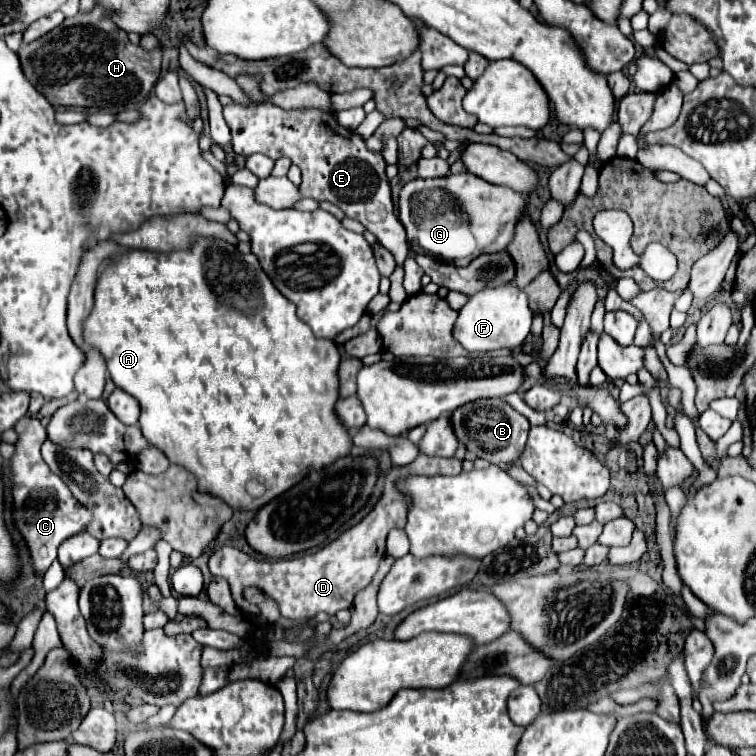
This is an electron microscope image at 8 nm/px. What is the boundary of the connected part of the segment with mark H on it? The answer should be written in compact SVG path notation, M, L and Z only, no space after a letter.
M104 6L66 18L50 34L18 50L24 76L54 106L84 106L104 110L138 108L152 92L160 74L160 50L146 52L126 38Z

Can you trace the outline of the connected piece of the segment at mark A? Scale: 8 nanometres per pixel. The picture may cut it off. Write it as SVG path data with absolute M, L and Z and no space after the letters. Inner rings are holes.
M198 236L186 250L172 250L172 252L128 250L126 254L120 256L120 260L106 266L104 272L100 274L94 290L94 308L82 324L82 334L86 346L92 346L102 354L114 384L124 392L132 394L140 402L140 410L142 410L140 428L144 438L152 446L160 448L170 458L172 464L186 466L192 474L196 474L198 482L202 482L200 488L202 492L222 498L232 508L246 508L246 510L260 508L262 504L282 494L286 488L294 486L294 482L298 482L298 478L302 478L306 470L324 466L326 462L332 462L342 454L348 454L352 448L348 430L338 422L338 418L334 418L334 402L338 400L336 370L340 364L338 346L332 340L316 338L312 330L296 316L296 306L274 288L270 278L264 274L258 258L252 252L242 254L234 244L226 240ZM252 478L264 484L266 488L264 496L252 498L246 492L246 482L250 482Z

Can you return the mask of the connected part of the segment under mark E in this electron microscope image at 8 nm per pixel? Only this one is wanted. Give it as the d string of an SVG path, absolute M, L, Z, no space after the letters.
M228 104L224 106L224 120L232 132L232 148L236 154L240 156L250 156L250 154L266 154L270 158L290 158L292 164L296 164L302 170L302 182L300 190L304 198L314 198L318 202L326 200L326 202L336 202L338 208L344 210L344 214L352 220L358 220L366 226L368 232L372 232L378 242L392 252L392 256L396 258L398 266L404 264L406 256L408 256L408 240L406 240L406 230L402 226L402 222L398 220L396 212L394 212L394 202L392 202L392 188L390 188L390 180L386 176L386 162L382 158L382 154L368 150L364 138L346 128L340 126L336 116L328 110L320 110L320 108L296 108L296 110L282 110L278 106L270 106L270 104Z

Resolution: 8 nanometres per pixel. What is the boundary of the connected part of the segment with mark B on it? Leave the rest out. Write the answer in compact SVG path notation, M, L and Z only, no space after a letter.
M504 400L468 402L466 406L460 406L450 414L450 424L458 442L466 446L470 454L480 456L490 464L502 468L510 468L516 462L516 458L522 454L530 430L530 422Z

